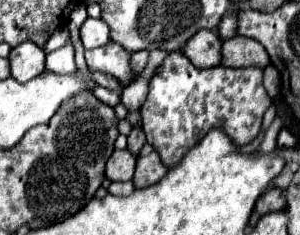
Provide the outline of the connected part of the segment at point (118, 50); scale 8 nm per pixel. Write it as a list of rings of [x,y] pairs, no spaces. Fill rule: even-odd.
[[[108,41],[106,45],[96,47],[96,49],[88,49],[86,63],[88,63],[88,69],[108,73],[122,85],[130,85],[142,77],[142,75],[132,73],[130,53],[126,53],[124,47],[120,43],[114,43],[114,41]]]

